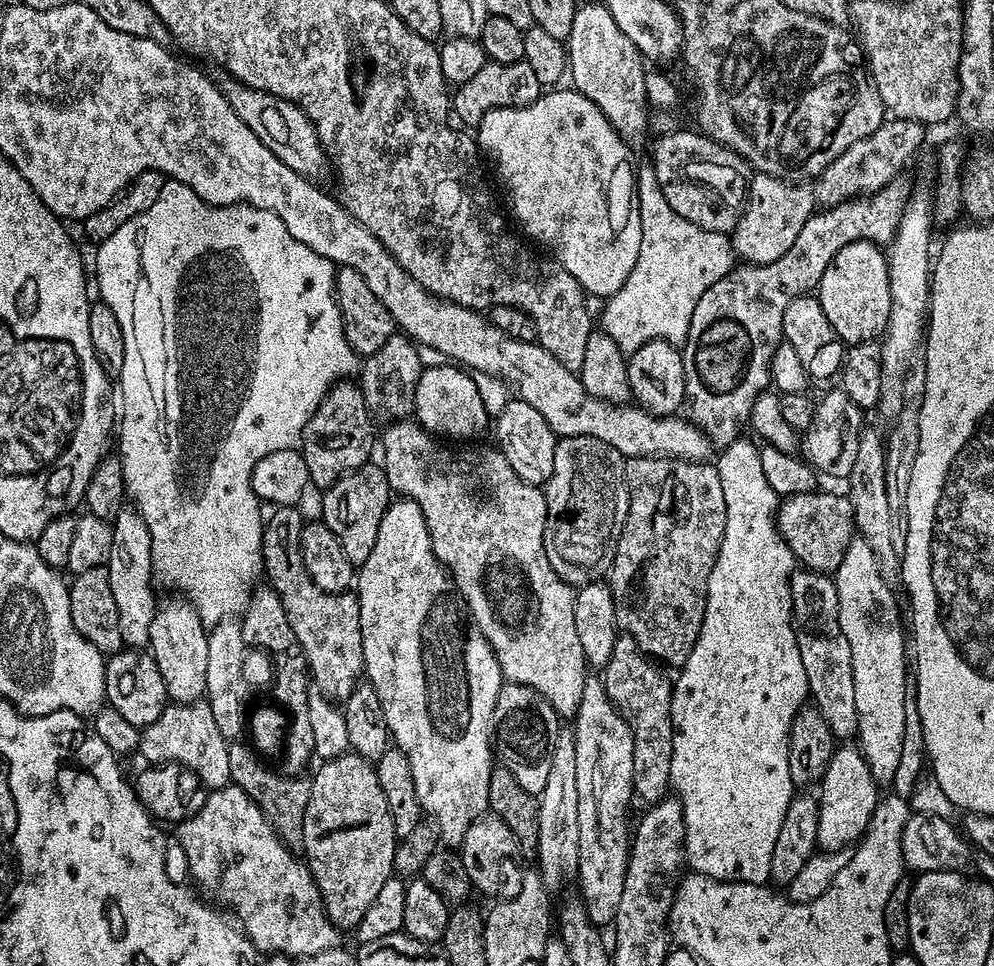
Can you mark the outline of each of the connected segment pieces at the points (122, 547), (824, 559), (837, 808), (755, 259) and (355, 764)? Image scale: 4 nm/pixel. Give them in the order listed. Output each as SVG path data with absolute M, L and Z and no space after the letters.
M121 514L111 521L112 537L108 555L108 577L114 602L118 605L118 627L122 642L129 648L141 650L149 647L150 622L158 610L156 592L152 589L152 555L150 554L150 532L146 530L146 520L138 514Z
M823 490L783 497L778 504L776 526L805 569L825 574L834 574L842 566L842 558L846 558L846 550L857 535L851 499Z
M837 747L830 758L830 766L826 766L824 779L818 785L820 809L816 843L819 851L837 852L843 848L851 849L868 828L880 798L876 779L870 774L870 766L866 766L866 758L860 753L859 747Z
M756 172L753 177L753 180L751 177L746 184L746 199L740 220L730 233L732 250L739 259L741 256L744 264L769 264L782 258L782 254L786 254L786 250L790 250L790 246L794 246L794 241L798 239L802 226L806 226L806 222L817 211L816 193L804 182L779 180L761 172Z
M349 750L338 758L323 761L319 767L316 776L311 777L310 802L306 802L306 818L302 822L302 856L318 886L322 906L330 922L338 930L355 930L374 898L381 892L381 887L394 876L392 863L398 837L394 822L390 818L390 806L386 806L386 794L382 794L382 785L378 783L373 761Z

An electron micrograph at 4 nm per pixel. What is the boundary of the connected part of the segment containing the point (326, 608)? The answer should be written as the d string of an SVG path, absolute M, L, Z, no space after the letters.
M280 506L271 517L267 517L264 526L264 537L260 553L264 559L263 575L268 576L267 583L282 598L282 610L286 610L286 618L290 618L290 630L294 630L294 638L304 651L304 657L308 663L311 683L317 691L327 696L333 702L342 702L361 683L364 671L364 651L362 650L362 622L360 621L360 601L351 591L327 592L322 590L310 578L310 574L304 565L304 559L300 553L300 520L301 509L296 506Z

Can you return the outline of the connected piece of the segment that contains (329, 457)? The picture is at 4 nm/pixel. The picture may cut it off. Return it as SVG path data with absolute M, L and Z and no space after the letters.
M359 383L333 384L310 422L304 427L302 437L302 451L306 458L306 468L310 470L313 489L326 489L341 480L346 473L373 459L372 424L374 425L374 417L368 411L366 398L362 398Z

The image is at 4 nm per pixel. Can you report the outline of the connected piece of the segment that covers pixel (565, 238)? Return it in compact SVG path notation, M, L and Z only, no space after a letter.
M564 87L545 91L535 102L521 108L490 110L478 125L478 144L483 155L492 159L500 176L507 172L536 172L536 180L532 176L520 176L517 180L508 176L504 180L512 195L512 212L524 227L523 235L529 241L541 240L546 247L553 248L555 259L574 274L589 297L607 298L630 278L630 270L638 262L638 249L642 247L642 218L636 201L637 173L628 153L629 141L616 131L590 98Z

